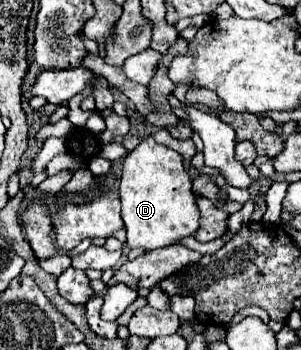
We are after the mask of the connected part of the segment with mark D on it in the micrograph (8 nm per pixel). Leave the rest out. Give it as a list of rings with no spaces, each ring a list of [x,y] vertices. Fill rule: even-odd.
[[[154,138],[142,140],[126,154],[120,178],[120,202],[130,248],[150,252],[154,248],[176,244],[180,238],[192,236],[198,230],[200,212],[182,156],[168,146],[158,144]]]

